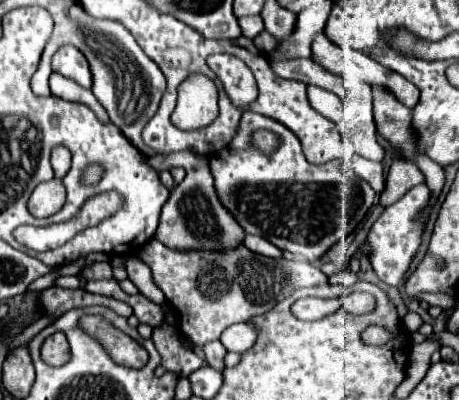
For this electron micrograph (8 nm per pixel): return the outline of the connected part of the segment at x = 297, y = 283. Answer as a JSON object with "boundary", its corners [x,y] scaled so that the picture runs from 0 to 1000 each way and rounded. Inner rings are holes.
{"boundary":[[[327,598],[322,608],[309,613],[301,643],[331,673],[336,703],[357,728],[362,753],[392,783],[392,828],[423,868],[440,868],[466,848],[479,848],[484,828],[510,808],[527,808],[571,783],[584,783],[601,758],[623,748],[641,723],[710,708],[710,688],[675,658],[588,648],[588,643],[549,633],[532,608],[510,618],[510,628],[388,628],[388,623],[362,618],[344,598]],[[532,658],[536,658],[536,743],[532,743],[532,698],[527,698]]]}

